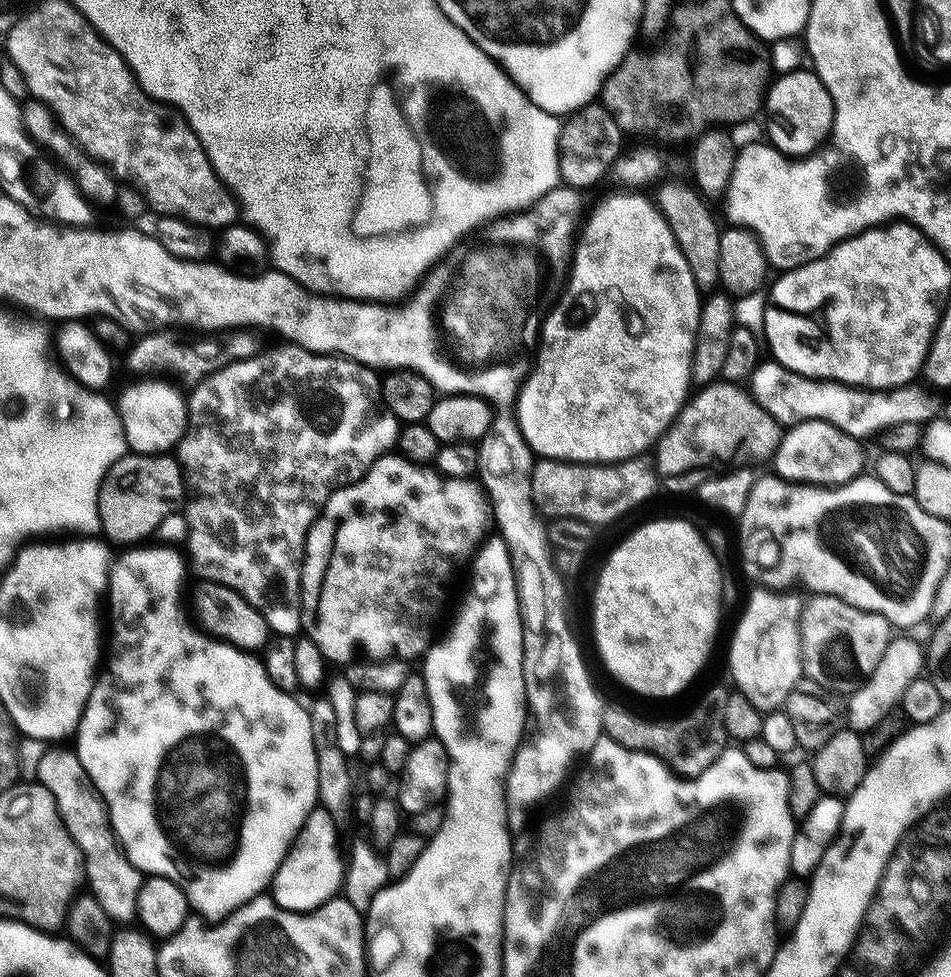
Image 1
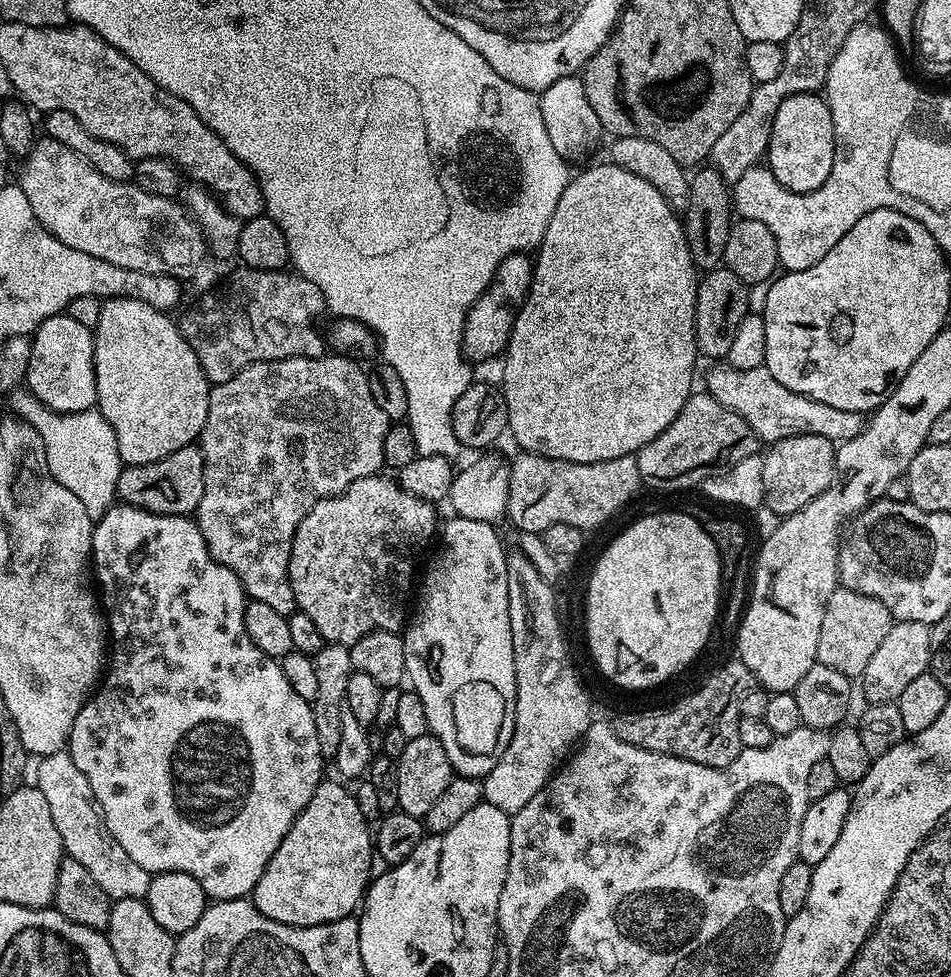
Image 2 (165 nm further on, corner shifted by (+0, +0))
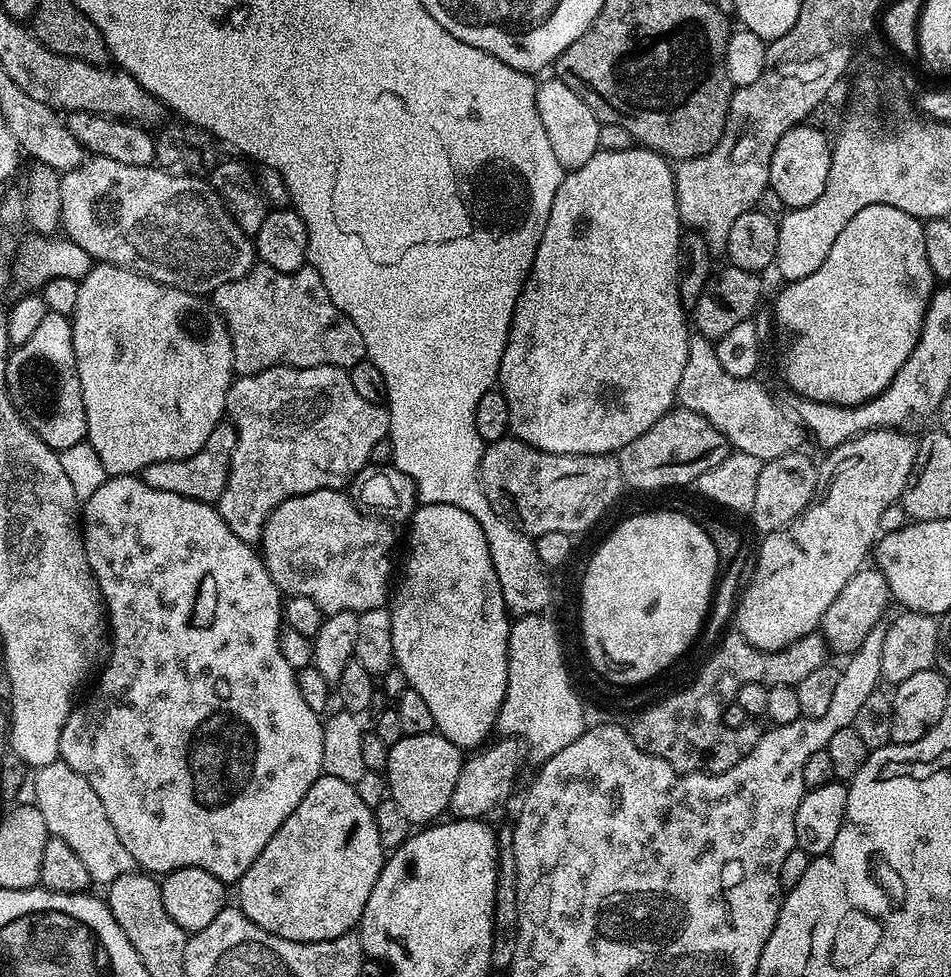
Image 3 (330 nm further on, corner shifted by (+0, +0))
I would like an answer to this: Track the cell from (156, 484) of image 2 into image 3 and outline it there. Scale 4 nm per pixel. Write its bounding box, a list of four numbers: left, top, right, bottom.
[138,422,236,505]

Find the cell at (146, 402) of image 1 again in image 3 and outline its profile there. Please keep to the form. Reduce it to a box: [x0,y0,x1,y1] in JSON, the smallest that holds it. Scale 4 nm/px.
[71,263,234,476]

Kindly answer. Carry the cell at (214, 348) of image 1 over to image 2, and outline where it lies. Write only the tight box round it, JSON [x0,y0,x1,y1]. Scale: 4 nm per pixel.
[178,266,325,385]

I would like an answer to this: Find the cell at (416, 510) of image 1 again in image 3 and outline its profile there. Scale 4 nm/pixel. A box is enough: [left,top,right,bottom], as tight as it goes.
[259,488,396,616]

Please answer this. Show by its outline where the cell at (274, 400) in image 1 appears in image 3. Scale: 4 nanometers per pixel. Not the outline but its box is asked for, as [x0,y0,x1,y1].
[218,364,388,546]

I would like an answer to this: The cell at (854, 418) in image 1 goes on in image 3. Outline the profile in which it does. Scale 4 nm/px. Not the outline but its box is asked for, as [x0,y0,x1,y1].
[676,334,806,462]

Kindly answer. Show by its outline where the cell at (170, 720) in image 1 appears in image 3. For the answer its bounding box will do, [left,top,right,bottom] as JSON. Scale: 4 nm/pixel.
[60,474,324,886]

